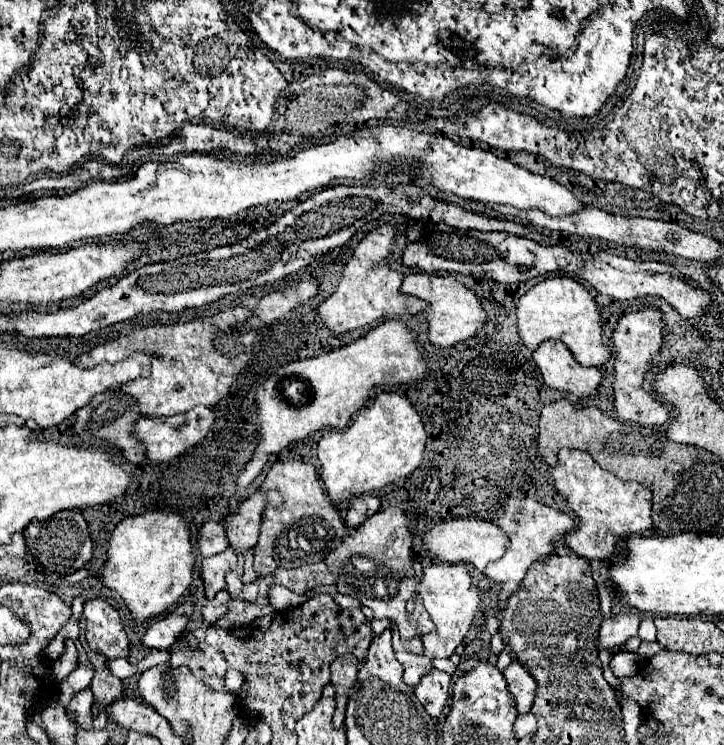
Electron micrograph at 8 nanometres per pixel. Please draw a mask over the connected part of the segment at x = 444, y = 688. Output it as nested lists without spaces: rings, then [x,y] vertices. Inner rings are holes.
[[[432,670],[428,672],[420,684],[414,688],[414,694],[416,698],[420,700],[420,704],[426,708],[426,712],[432,716],[432,718],[438,718],[446,706],[446,700],[448,700],[448,688],[450,688],[450,682],[452,682],[452,676],[450,674],[444,674],[444,672],[438,672],[438,670]]]

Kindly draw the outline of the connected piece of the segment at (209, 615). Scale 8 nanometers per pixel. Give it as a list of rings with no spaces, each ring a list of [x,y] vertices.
[[[222,590],[220,594],[216,594],[214,598],[206,600],[202,606],[202,620],[208,624],[216,624],[218,618],[222,618],[226,614],[226,604],[230,602],[230,596],[226,590]]]

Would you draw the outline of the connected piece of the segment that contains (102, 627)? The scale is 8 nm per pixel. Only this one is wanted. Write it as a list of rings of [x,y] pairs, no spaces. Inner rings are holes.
[[[96,598],[84,604],[86,640],[96,652],[108,658],[128,658],[128,638],[120,624],[120,614],[108,602]]]

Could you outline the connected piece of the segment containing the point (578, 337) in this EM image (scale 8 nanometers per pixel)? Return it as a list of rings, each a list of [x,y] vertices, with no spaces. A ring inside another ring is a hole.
[[[556,276],[538,282],[516,302],[516,318],[518,334],[530,352],[534,352],[544,340],[560,340],[582,366],[600,366],[612,356],[612,348],[602,336],[596,302],[590,298],[588,290],[572,278]]]

